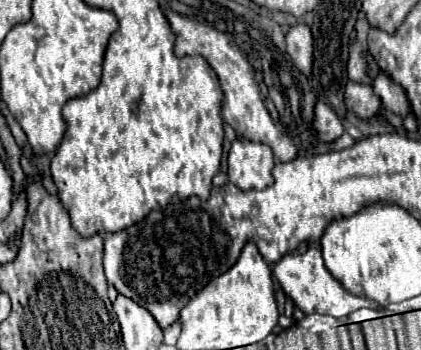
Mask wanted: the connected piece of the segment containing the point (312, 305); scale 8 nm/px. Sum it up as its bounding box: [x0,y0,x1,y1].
[273,244,381,318]

